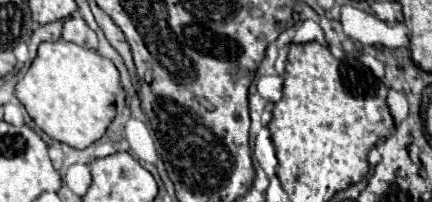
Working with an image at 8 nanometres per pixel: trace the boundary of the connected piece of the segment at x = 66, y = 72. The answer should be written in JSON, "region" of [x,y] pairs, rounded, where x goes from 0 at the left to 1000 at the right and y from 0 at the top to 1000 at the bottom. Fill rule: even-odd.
{"region":[[[130,198],[130,208],[102,208],[88,238],[88,267],[69,327],[69,347],[56,366],[56,386],[37,416],[37,485],[56,515],[60,554],[79,594],[88,634],[97,634],[116,683],[157,713],[167,733],[204,733],[222,693],[231,693],[264,594],[273,554],[287,545],[287,446],[278,416],[278,366],[269,327],[231,277],[218,248],[204,248],[194,228],[153,208],[153,198]]]}

